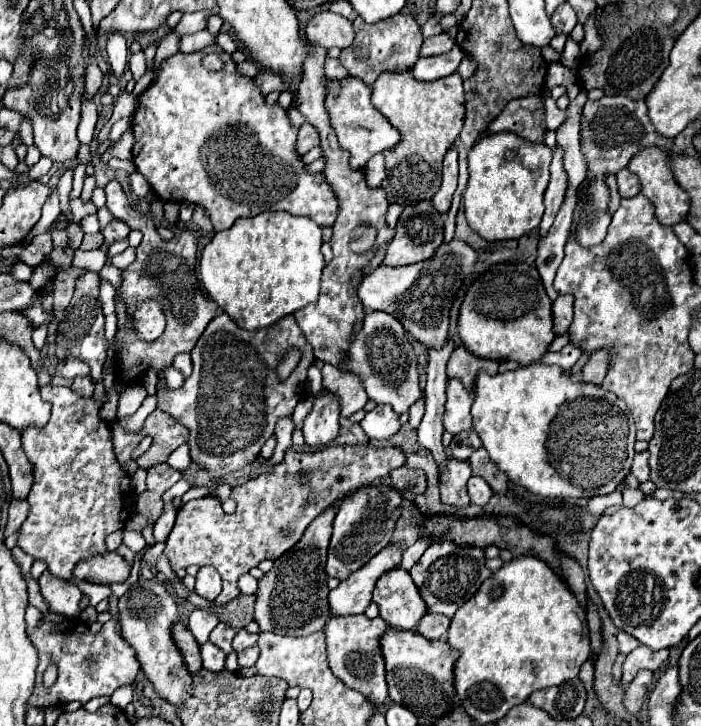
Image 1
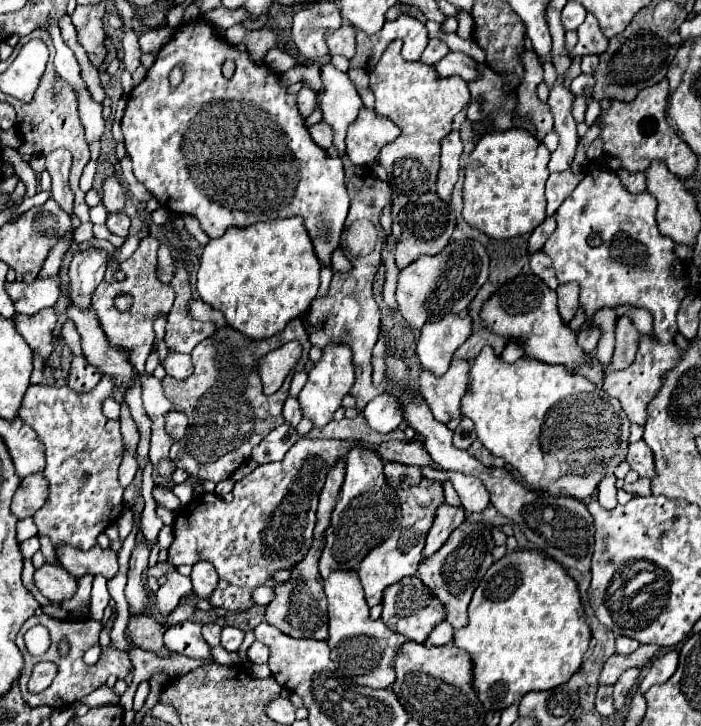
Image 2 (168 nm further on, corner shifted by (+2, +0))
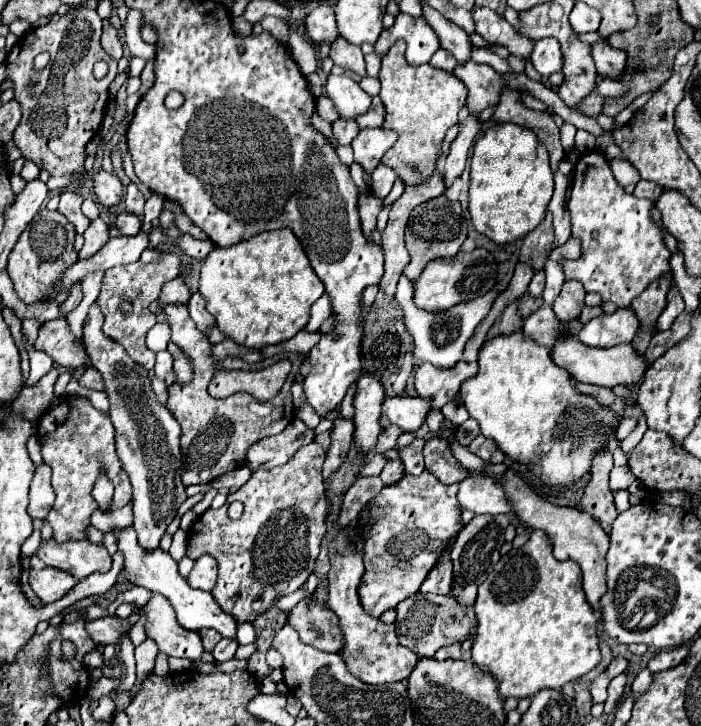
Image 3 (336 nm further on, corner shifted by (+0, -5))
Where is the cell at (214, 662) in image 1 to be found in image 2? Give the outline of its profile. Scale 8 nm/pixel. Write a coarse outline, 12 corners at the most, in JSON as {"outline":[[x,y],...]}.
{"outline":[[199,622],[165,632],[165,646],[189,658],[209,658]]}

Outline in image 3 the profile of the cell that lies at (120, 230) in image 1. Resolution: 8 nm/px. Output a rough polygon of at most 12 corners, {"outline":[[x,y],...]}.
{"outline":[[131,213],[117,217],[121,235],[137,235],[141,219]]}

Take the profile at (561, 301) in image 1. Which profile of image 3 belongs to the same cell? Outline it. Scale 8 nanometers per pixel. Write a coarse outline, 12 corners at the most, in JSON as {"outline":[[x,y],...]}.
{"outline":[[565,281],[553,311],[559,321],[575,321],[585,307],[579,281]]}

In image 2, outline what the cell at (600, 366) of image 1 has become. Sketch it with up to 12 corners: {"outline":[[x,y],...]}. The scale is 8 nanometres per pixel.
{"outline":[[629,314],[617,320],[615,354],[605,372],[635,360],[641,332]]}

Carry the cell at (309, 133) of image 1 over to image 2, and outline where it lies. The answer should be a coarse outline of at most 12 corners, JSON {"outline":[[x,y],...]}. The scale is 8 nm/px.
{"outline":[[319,122],[309,128],[321,148],[333,146],[333,128]]}

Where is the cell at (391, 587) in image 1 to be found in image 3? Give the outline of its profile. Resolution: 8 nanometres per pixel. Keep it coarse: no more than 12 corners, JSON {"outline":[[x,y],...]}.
{"outline":[[415,593],[395,631],[419,657],[461,643],[475,615],[451,595]]}

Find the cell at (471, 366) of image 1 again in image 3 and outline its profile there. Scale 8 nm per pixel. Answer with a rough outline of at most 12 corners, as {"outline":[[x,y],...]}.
{"outline":[[517,301],[503,311],[487,339],[521,331]]}

